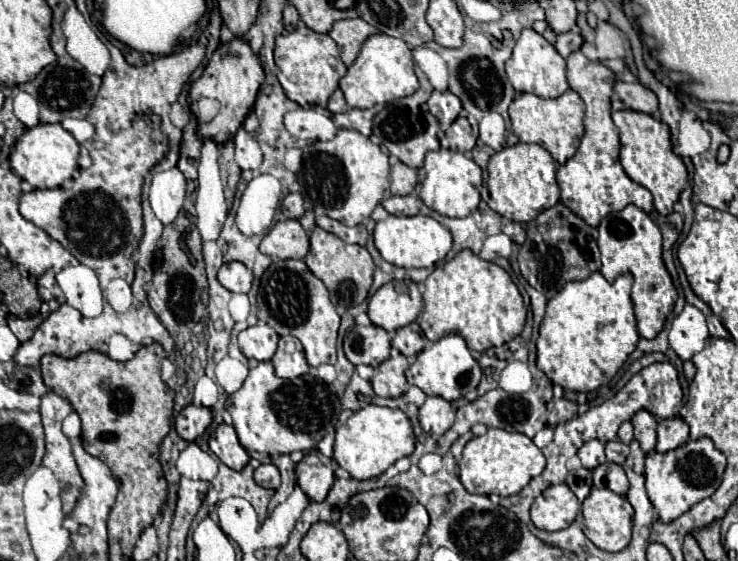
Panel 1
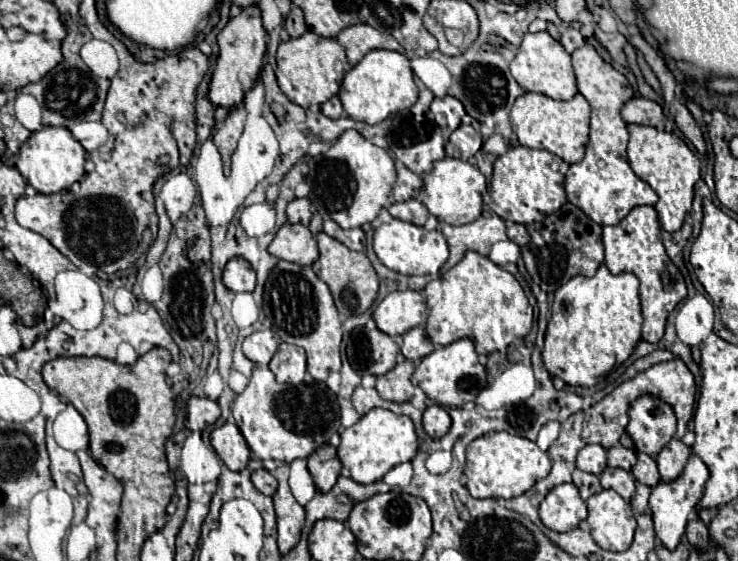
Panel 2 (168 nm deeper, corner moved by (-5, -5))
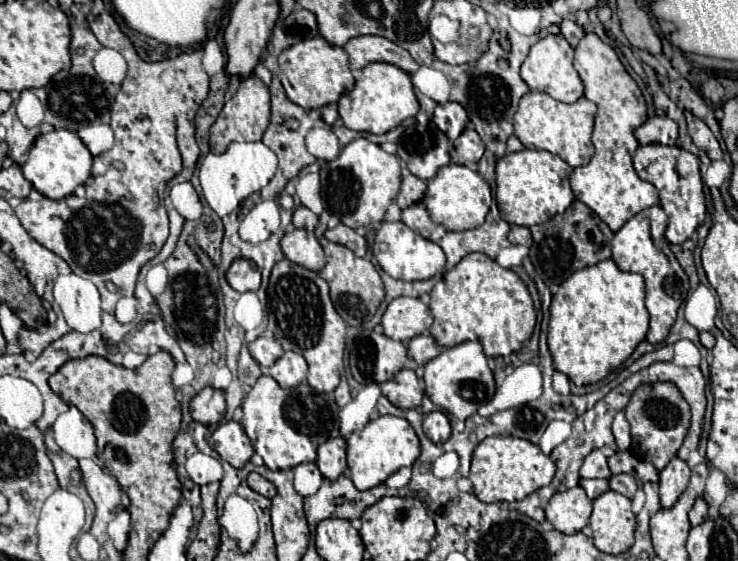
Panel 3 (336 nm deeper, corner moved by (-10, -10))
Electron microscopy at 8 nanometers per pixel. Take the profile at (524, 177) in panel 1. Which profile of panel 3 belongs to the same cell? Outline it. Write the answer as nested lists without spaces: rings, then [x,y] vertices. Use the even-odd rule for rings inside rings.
[[[522,150],[506,154],[496,164],[496,202],[500,216],[508,224],[534,226],[562,214],[574,200],[570,190],[572,168],[556,154],[546,150]]]

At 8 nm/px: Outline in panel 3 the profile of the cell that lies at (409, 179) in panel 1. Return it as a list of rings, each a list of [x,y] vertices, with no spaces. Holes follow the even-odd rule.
[[[404,172],[402,188],[400,188],[400,194],[396,198],[396,204],[400,208],[408,208],[412,204],[418,204],[424,198],[424,192],[426,192],[426,182],[420,180],[420,178],[416,178],[410,172]]]

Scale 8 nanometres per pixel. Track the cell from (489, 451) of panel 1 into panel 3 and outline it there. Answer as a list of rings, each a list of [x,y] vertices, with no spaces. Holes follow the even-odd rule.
[[[490,436],[484,438],[474,450],[470,480],[474,484],[474,494],[482,502],[516,502],[524,500],[538,488],[548,486],[554,472],[554,462],[542,454],[540,446],[514,436]]]

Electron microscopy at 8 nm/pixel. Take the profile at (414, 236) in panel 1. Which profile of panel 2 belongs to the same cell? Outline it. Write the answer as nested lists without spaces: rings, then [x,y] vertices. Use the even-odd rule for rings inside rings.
[[[391,219],[375,229],[373,249],[387,269],[393,269],[401,275],[435,275],[449,257],[445,237],[439,231],[427,231],[425,227],[417,227],[401,219]]]

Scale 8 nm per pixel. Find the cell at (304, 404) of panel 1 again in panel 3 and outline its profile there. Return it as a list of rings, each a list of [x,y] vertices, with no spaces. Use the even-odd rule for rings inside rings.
[[[260,376],[252,390],[242,402],[242,428],[248,434],[254,452],[262,456],[270,470],[294,468],[302,462],[314,462],[316,450],[322,442],[340,436],[338,404],[334,396],[322,394],[308,384],[298,384],[296,388],[284,390],[272,376]]]

